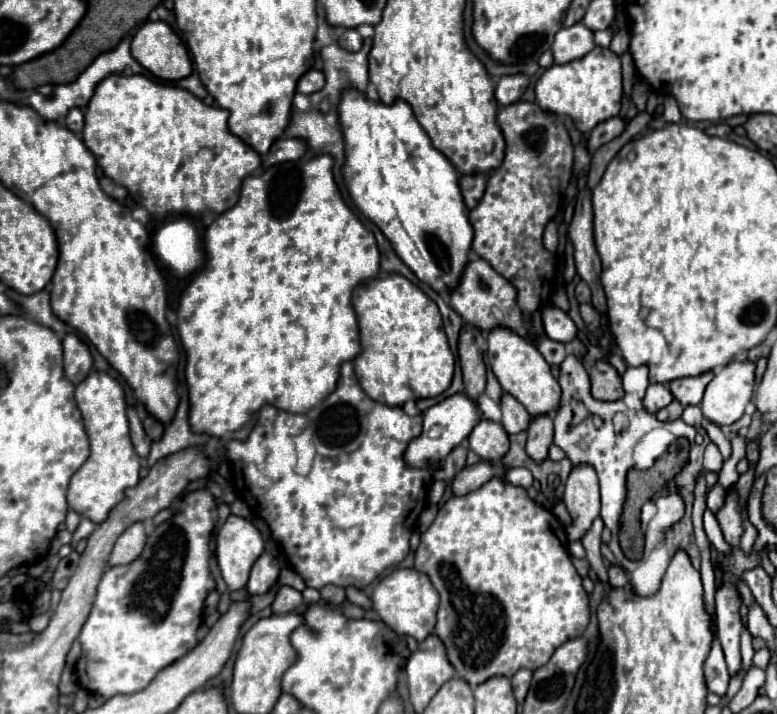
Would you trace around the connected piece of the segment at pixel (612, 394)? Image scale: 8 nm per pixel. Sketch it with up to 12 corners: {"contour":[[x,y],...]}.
{"contour":[[607,360],[589,370],[597,400],[621,400],[621,376]]}

